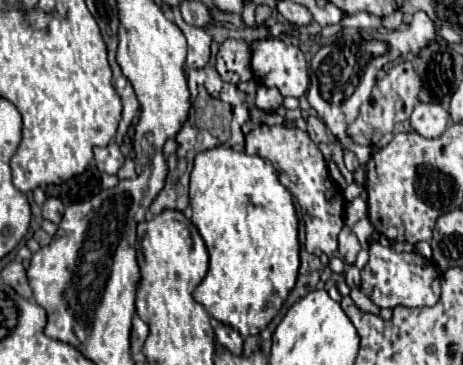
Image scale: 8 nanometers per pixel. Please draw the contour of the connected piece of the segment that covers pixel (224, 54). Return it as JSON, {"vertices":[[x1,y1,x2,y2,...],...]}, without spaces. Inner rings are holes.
{"vertices":[[236,41,236,47,220,47,216,55,216,71,228,83,250,81,250,47,246,41]]}

